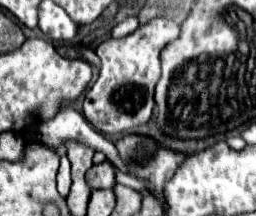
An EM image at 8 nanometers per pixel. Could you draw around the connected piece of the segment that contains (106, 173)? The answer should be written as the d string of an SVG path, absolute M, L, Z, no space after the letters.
M109 160L91 166L87 170L87 184L91 188L113 188L115 186L115 166Z

